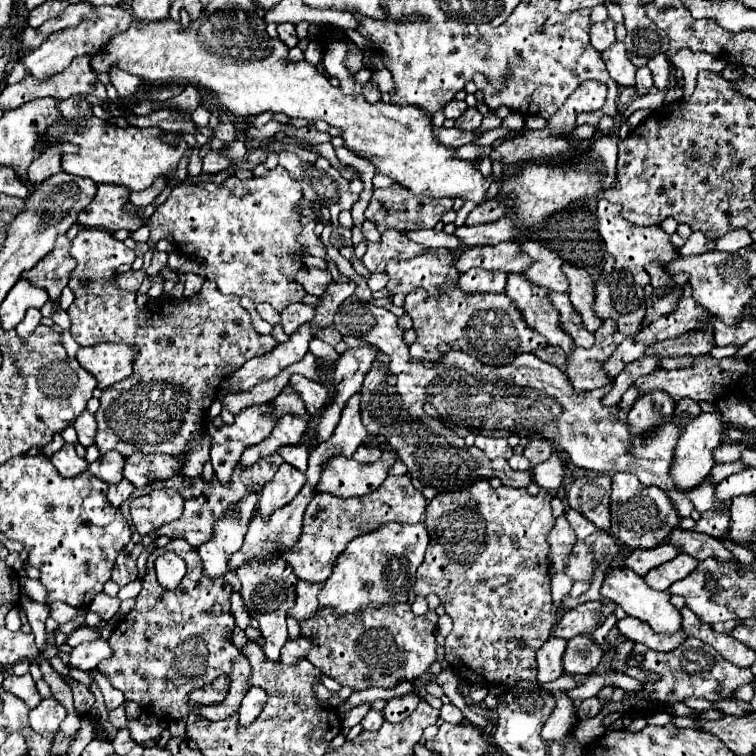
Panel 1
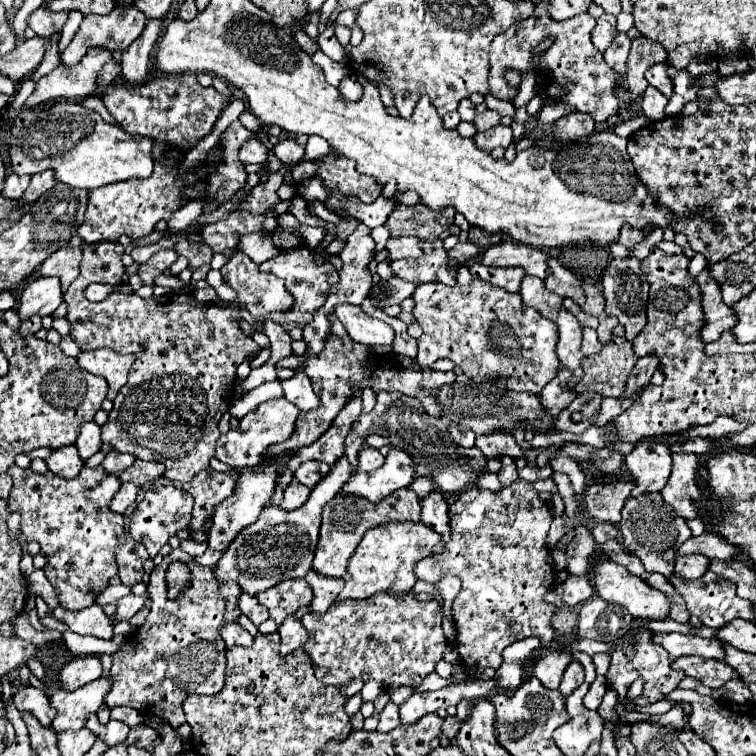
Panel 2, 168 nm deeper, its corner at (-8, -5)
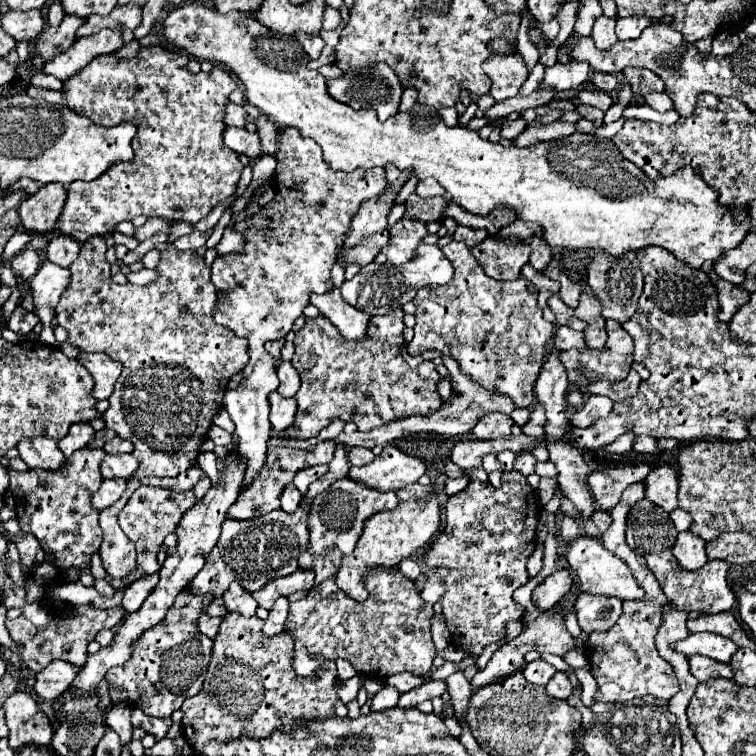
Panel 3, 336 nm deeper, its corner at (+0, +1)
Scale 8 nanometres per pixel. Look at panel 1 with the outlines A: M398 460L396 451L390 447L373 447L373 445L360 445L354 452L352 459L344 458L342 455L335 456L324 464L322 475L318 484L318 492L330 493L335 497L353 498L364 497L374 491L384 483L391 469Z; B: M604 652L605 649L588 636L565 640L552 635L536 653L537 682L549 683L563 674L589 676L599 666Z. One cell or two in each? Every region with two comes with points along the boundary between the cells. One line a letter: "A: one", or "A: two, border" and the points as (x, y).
A: two, border (383, 447), (379, 458), (372, 462), (361, 463), (352, 458)
B: two, border (567, 640), (561, 657), (563, 673)

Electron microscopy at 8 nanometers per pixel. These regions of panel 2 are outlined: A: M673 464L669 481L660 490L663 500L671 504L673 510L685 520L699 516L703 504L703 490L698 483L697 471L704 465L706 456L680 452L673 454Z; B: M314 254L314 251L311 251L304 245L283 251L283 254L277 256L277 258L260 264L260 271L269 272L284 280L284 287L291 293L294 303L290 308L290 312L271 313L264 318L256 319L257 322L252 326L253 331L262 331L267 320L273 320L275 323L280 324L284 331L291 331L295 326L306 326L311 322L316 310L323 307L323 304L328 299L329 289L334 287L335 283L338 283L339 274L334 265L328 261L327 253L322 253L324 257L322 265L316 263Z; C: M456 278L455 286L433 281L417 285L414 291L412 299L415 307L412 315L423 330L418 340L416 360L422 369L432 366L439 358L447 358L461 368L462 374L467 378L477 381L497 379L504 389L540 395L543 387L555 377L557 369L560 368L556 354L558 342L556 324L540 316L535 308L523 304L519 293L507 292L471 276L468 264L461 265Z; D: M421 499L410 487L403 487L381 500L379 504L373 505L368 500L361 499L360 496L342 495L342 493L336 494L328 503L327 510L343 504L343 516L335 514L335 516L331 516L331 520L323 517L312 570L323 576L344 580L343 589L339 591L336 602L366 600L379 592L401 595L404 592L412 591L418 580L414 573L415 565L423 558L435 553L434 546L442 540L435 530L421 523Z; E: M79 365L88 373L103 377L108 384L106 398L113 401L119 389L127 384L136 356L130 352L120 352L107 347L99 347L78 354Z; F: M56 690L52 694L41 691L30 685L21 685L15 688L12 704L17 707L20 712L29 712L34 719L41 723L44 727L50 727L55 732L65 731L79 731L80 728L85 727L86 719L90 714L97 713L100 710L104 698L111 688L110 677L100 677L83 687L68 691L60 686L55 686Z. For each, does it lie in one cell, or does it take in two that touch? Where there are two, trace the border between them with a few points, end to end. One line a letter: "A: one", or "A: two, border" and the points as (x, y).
A: one
B: one
C: one
D: two, border (420, 522), (389, 521), (379, 526), (371, 527), (362, 536), (347, 560), (342, 578)
E: one
F: two, border (49, 694), (49, 702), (55, 710), (54, 718), (49, 724), (50, 726)

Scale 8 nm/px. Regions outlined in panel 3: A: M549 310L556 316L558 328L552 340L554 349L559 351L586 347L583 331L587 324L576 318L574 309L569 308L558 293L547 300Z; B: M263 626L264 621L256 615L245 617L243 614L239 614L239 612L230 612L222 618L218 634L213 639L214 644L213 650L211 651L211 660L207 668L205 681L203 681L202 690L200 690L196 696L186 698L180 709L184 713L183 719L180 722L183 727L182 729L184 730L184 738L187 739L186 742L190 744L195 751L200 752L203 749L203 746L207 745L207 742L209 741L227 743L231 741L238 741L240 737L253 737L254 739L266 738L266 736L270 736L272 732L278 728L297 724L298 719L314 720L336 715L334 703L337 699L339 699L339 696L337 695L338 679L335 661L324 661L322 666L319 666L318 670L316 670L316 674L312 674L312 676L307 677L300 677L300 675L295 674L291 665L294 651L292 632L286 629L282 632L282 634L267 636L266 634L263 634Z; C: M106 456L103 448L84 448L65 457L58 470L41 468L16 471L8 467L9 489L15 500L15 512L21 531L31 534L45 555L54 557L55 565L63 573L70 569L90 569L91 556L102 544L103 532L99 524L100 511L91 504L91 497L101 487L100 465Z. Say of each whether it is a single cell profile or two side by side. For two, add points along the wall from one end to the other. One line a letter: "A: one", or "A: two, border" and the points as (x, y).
A: two, border (558, 325), (567, 325), (582, 331)
B: one
C: one

